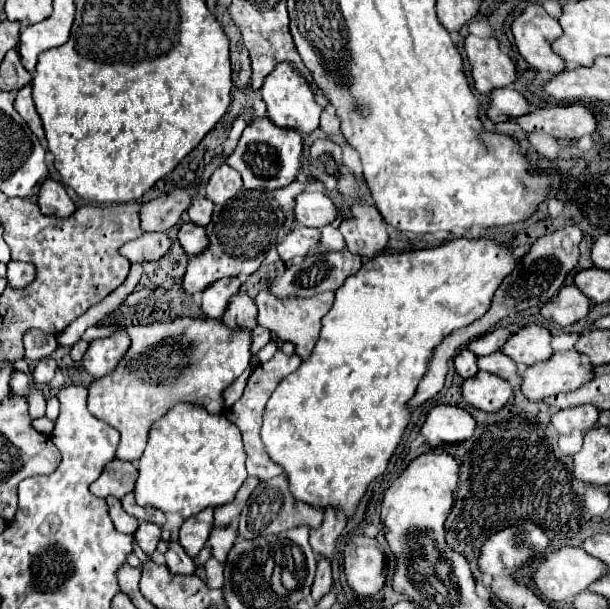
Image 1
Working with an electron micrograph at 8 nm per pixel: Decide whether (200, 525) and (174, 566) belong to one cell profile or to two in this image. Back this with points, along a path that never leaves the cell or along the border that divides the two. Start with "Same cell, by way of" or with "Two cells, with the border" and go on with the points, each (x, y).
Two cells, with the border (179, 541), (179, 543), (182, 545), (182, 548), (184, 548), (184, 550), (186, 551), (186, 554), (188, 554), (190, 558), (197, 560)

